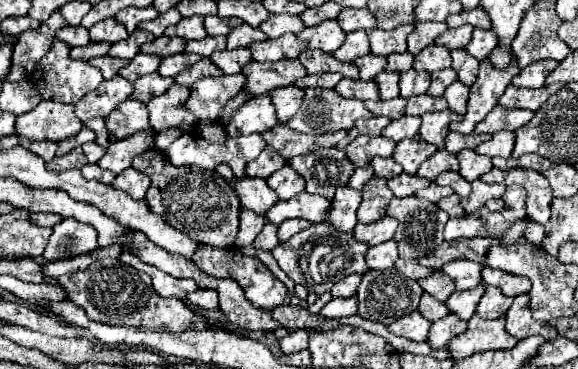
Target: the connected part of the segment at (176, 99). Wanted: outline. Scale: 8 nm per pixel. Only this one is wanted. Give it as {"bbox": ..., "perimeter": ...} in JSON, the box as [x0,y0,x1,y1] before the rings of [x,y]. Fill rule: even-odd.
{"bbox":[146,82,198,132],"perimeter":[[[174,82],[162,96],[152,98],[146,104],[150,110],[150,126],[156,132],[168,130],[172,126],[182,126],[184,132],[194,132],[198,120],[188,110],[182,108],[188,96],[190,96],[190,88],[184,88]]]}

